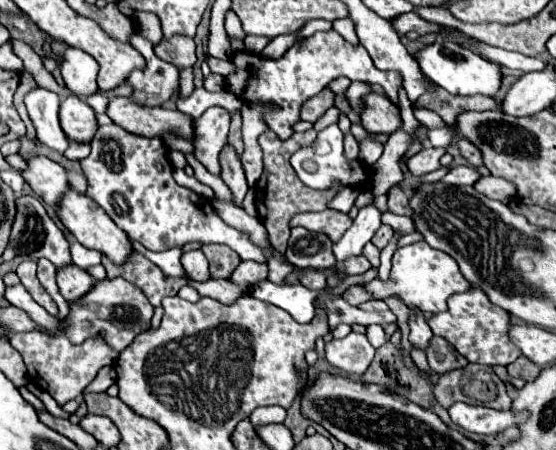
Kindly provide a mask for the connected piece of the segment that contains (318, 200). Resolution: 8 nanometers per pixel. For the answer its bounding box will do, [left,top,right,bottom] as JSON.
[255,129,343,253]

